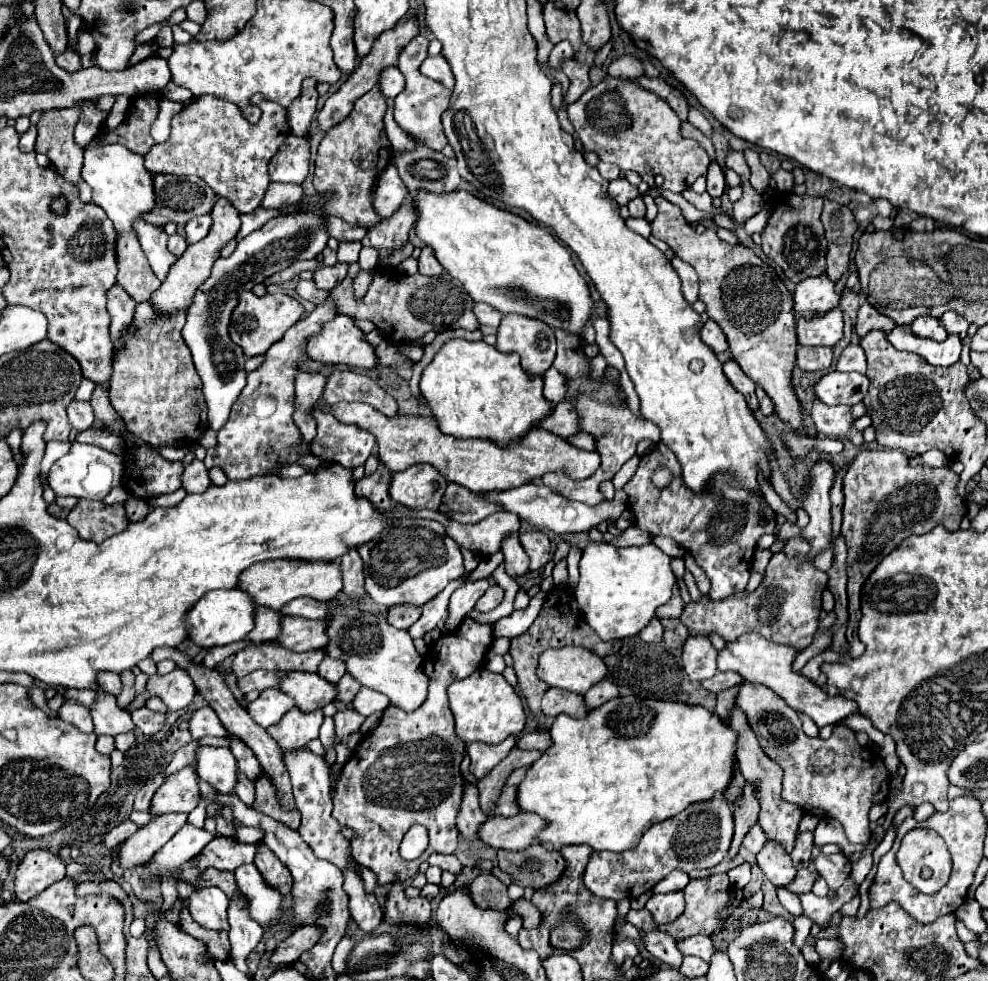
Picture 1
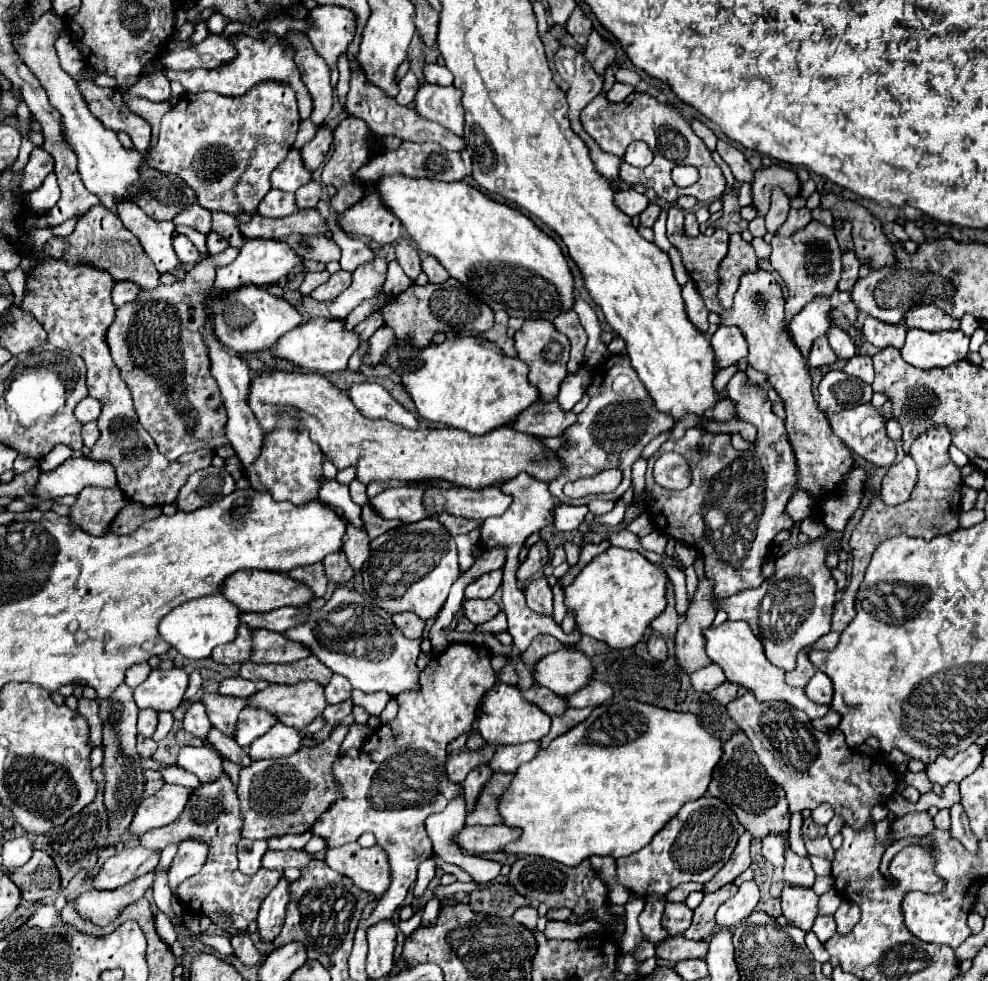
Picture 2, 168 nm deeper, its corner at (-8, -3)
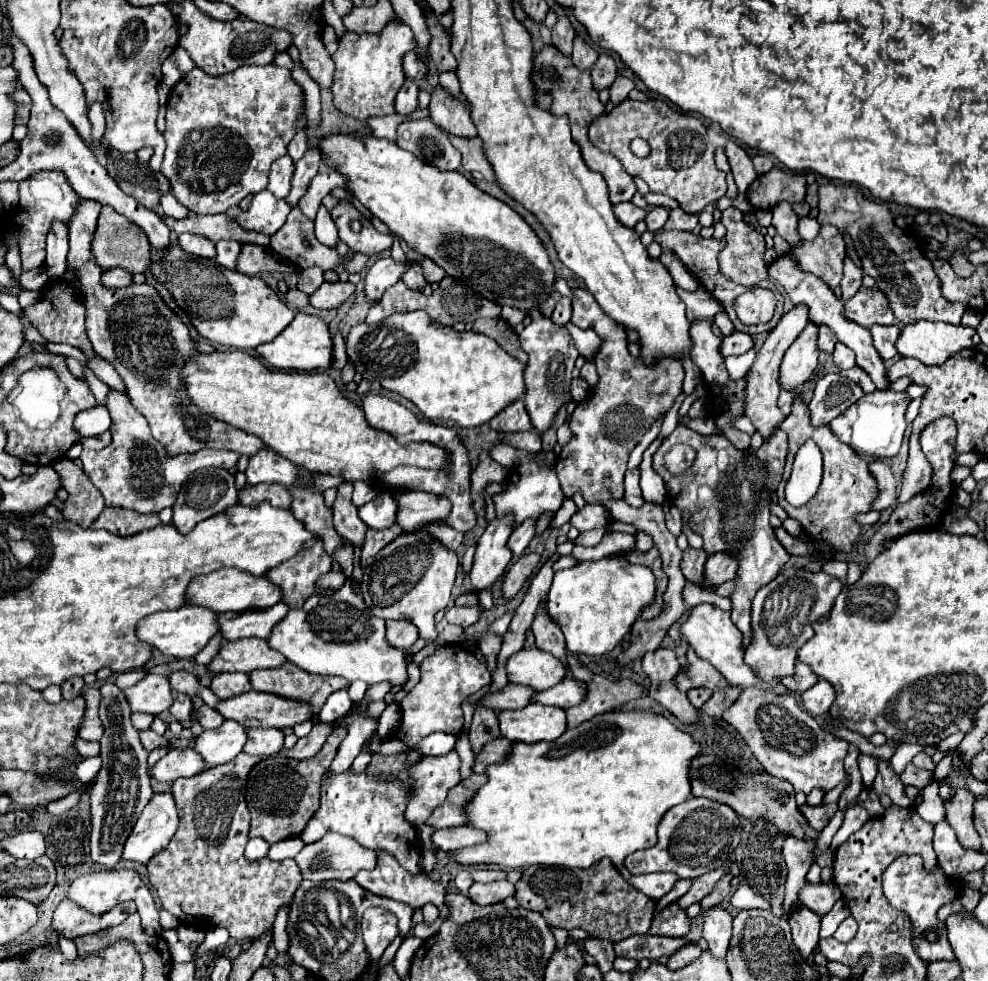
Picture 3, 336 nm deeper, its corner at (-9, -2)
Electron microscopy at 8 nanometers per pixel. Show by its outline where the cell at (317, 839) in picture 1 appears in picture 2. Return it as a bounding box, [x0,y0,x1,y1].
[326,842,390,896]

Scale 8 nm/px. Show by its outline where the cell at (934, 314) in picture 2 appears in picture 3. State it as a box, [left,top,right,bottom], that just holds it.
[817,185,965,325]

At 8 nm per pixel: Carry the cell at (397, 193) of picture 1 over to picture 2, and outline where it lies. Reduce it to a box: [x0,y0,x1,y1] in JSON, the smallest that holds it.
[338,192,402,246]

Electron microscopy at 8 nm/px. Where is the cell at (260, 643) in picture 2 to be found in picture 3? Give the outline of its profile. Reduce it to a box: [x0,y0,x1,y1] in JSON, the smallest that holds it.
[209,637,285,673]

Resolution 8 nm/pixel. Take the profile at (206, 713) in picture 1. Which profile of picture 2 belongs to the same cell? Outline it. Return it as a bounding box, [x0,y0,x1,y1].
[184,702,210,738]

